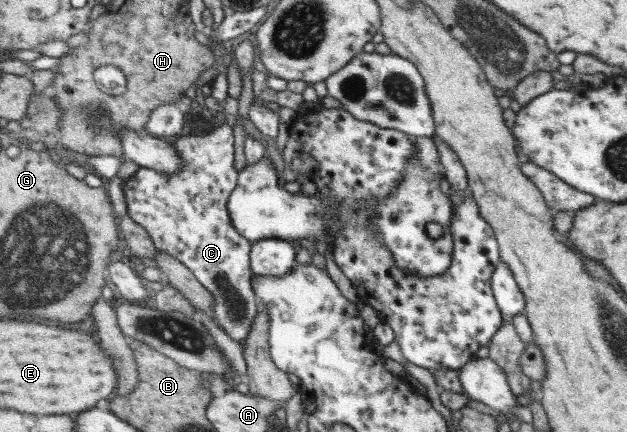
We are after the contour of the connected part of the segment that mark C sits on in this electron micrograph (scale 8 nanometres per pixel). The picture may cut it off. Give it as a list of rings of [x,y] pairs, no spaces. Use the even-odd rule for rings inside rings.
[[[223,123],[206,135],[179,137],[173,144],[185,161],[184,170],[169,175],[152,169],[141,168],[129,181],[124,182],[124,196],[128,214],[137,224],[151,234],[157,250],[186,264],[193,274],[215,295],[215,322],[239,344],[249,340],[253,321],[259,314],[259,298],[255,291],[252,270],[252,242],[233,226],[228,200],[237,188],[240,173],[235,170],[236,134],[233,125]]]

